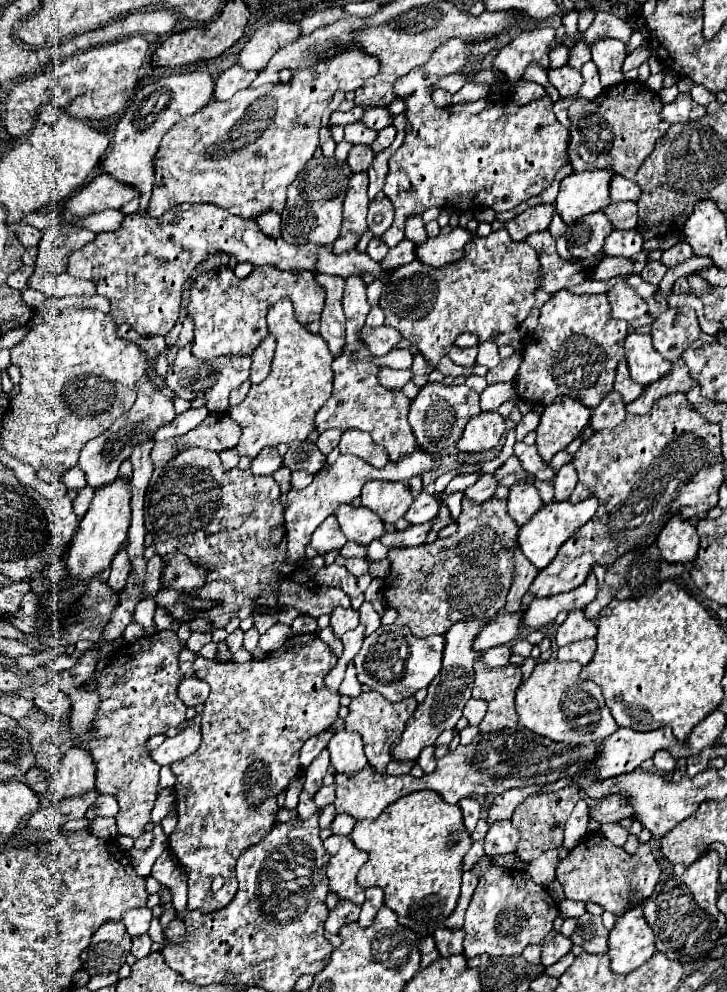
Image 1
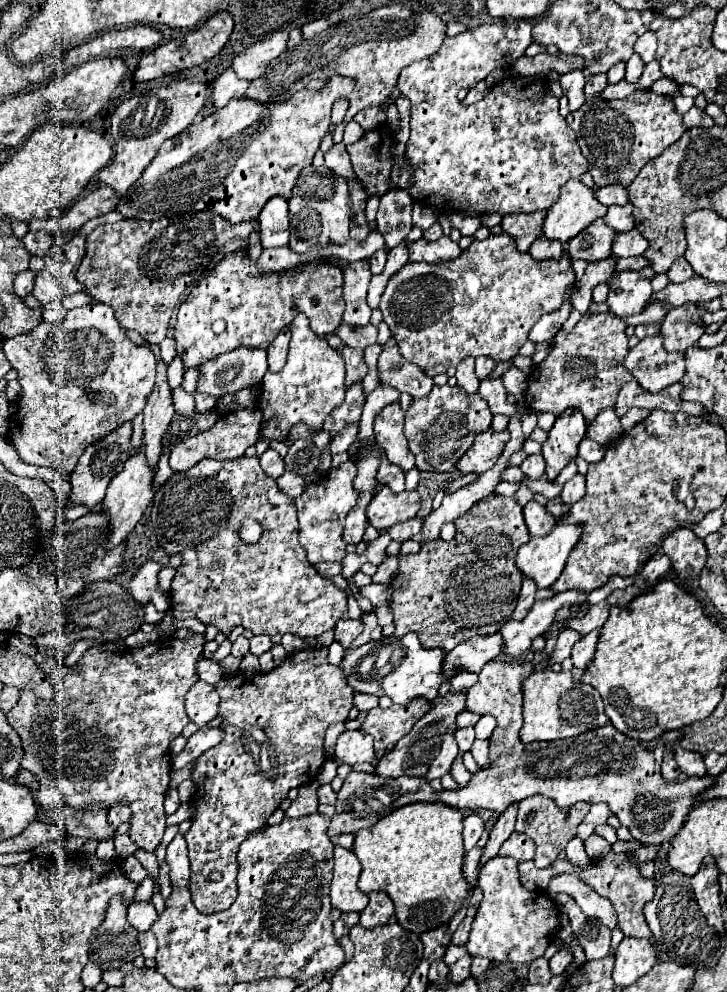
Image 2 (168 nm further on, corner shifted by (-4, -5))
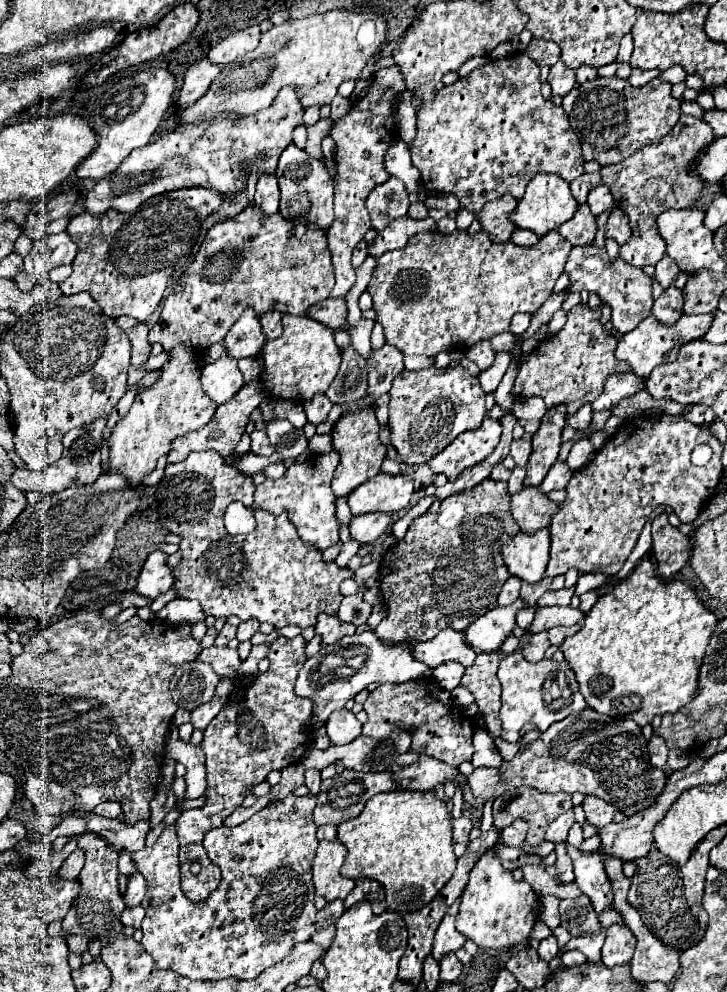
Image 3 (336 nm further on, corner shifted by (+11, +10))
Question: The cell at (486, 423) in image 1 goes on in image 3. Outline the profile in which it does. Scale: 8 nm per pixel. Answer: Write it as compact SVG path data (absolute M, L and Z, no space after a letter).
M485 418L481 428L457 436L441 454L437 454L429 462L429 468L435 474L445 474L447 480L455 480L465 468L471 468L485 460L497 446L499 436L501 436L499 420Z

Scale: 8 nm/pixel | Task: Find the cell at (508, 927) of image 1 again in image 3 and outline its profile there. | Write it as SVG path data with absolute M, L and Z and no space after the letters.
M495 848L485 852L469 876L457 914L457 930L481 948L505 948L529 940L529 932L539 916L539 896L525 882L515 882L513 874L503 868Z

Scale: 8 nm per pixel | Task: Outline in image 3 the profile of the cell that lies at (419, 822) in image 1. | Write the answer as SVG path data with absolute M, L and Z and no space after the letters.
M391 790L385 794L377 794L367 800L365 810L343 824L337 826L337 838L347 848L345 862L341 866L341 874L345 878L371 878L377 880L387 894L387 906L393 912L405 914L411 910L419 910L427 906L437 892L449 882L455 872L457 856L453 854L451 842L451 818L443 800L435 796L433 790L429 792L413 792L413 790Z

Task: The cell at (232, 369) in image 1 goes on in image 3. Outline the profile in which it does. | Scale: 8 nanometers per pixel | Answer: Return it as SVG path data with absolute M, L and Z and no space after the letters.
M245 308L241 318L233 324L229 334L225 336L225 344L227 344L229 356L237 360L257 356L261 352L265 344L265 334L253 308Z

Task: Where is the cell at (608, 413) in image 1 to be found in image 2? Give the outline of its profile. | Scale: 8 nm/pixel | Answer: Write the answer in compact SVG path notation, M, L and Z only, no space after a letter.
M608 407L600 411L600 415L588 425L586 435L600 445L616 441L622 435L622 425L620 425L620 417L616 415L616 409Z

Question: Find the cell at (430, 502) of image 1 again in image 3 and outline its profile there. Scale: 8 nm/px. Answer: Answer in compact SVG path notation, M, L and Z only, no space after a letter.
M369 514L369 516L353 516L349 522L351 540L357 540L361 546L371 544L381 538L391 522L389 514Z

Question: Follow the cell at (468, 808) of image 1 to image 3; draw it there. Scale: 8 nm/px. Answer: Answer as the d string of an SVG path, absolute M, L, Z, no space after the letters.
M461 816L459 820L453 820L453 842L469 844L469 832L471 832L471 828L473 828L473 824L465 816Z

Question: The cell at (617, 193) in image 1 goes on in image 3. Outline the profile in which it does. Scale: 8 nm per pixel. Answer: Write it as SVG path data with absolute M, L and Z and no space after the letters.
M595 172L595 174L583 174L583 176L579 176L577 180L571 182L571 194L573 194L573 198L575 198L579 204L585 204L589 190L595 188L597 184L601 184L599 172Z

